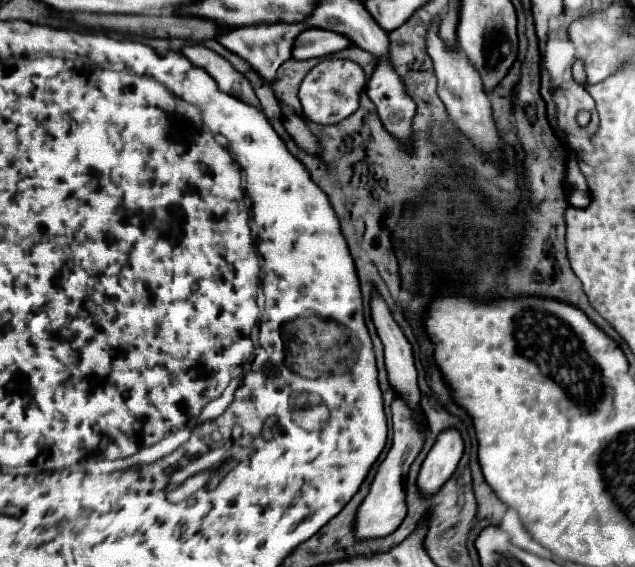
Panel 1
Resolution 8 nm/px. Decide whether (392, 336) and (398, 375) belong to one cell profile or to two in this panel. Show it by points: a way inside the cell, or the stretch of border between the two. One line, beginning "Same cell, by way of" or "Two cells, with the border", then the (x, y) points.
Same cell, by way of (396, 356)

